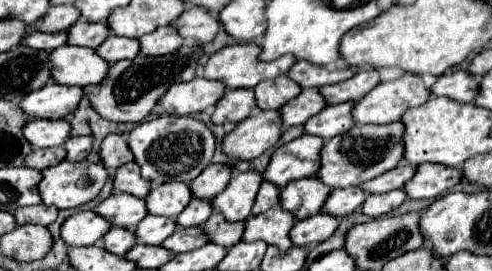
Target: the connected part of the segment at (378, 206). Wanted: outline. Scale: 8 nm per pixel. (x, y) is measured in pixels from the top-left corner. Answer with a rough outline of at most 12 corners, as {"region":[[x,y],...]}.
{"region":[[403,190],[369,194],[361,212],[377,218],[405,200]]}

